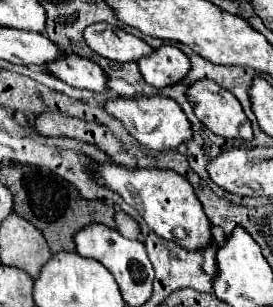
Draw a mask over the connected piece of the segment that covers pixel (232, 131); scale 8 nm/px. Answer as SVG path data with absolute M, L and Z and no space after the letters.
M196 81L186 91L194 115L212 133L226 139L252 139L252 125L240 101L214 81Z

